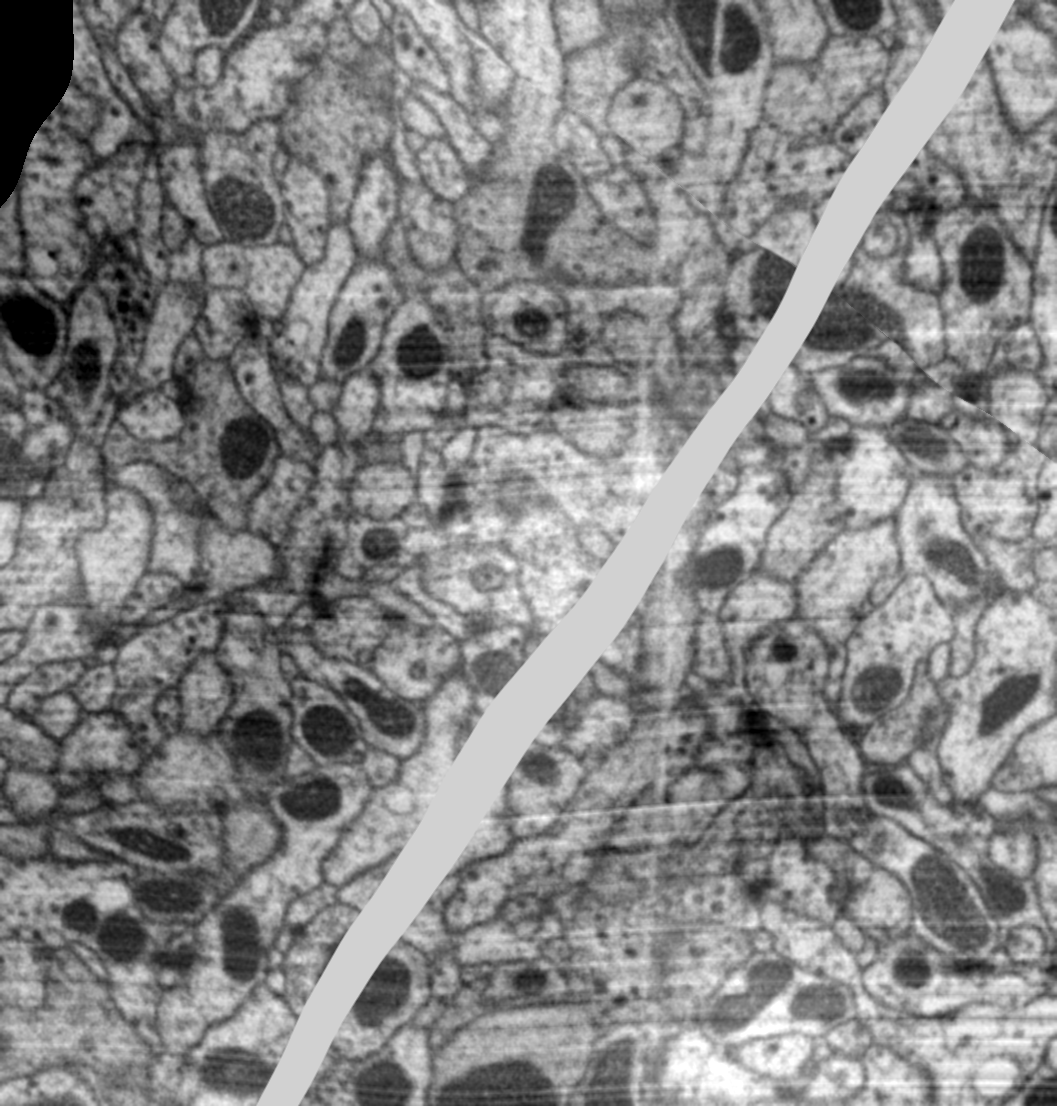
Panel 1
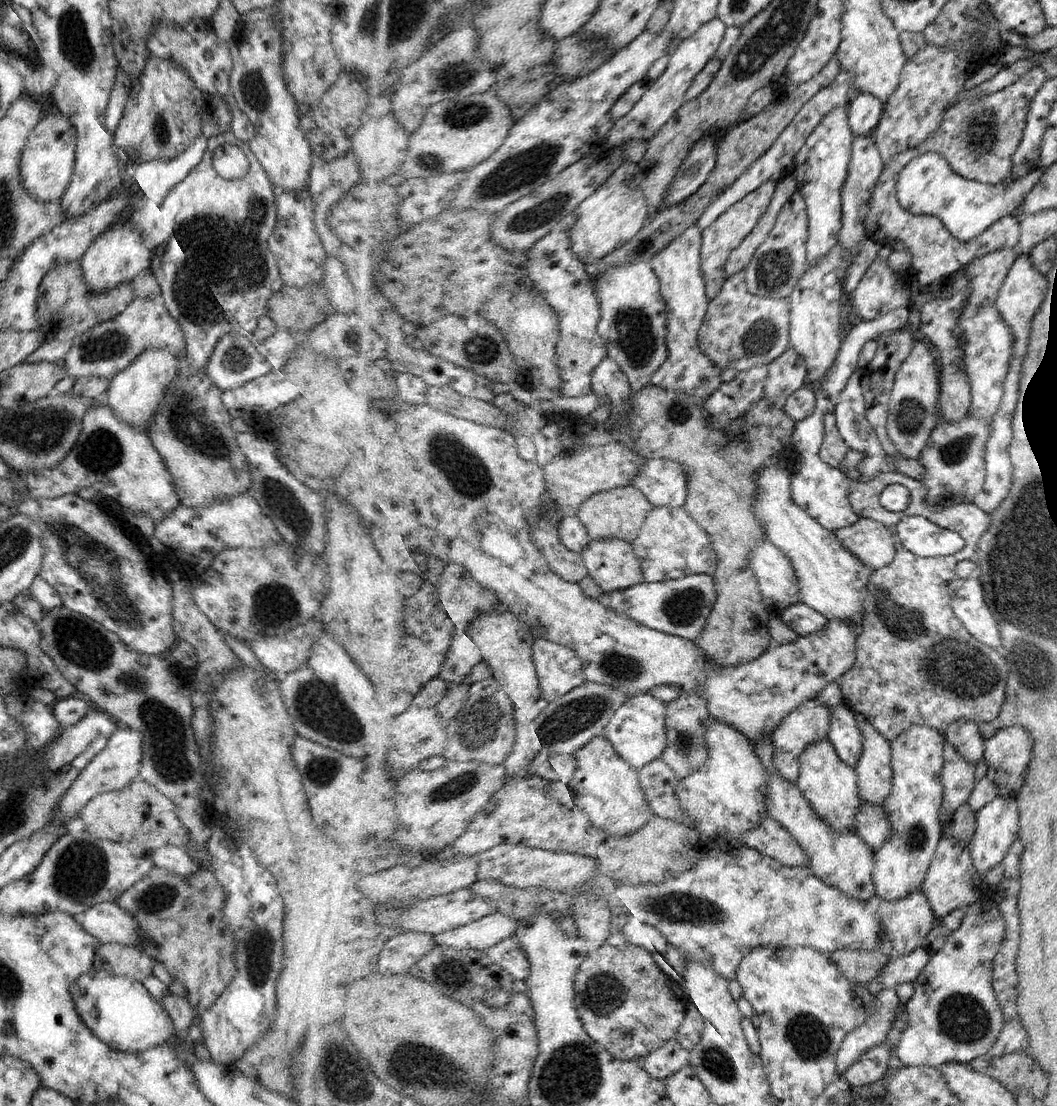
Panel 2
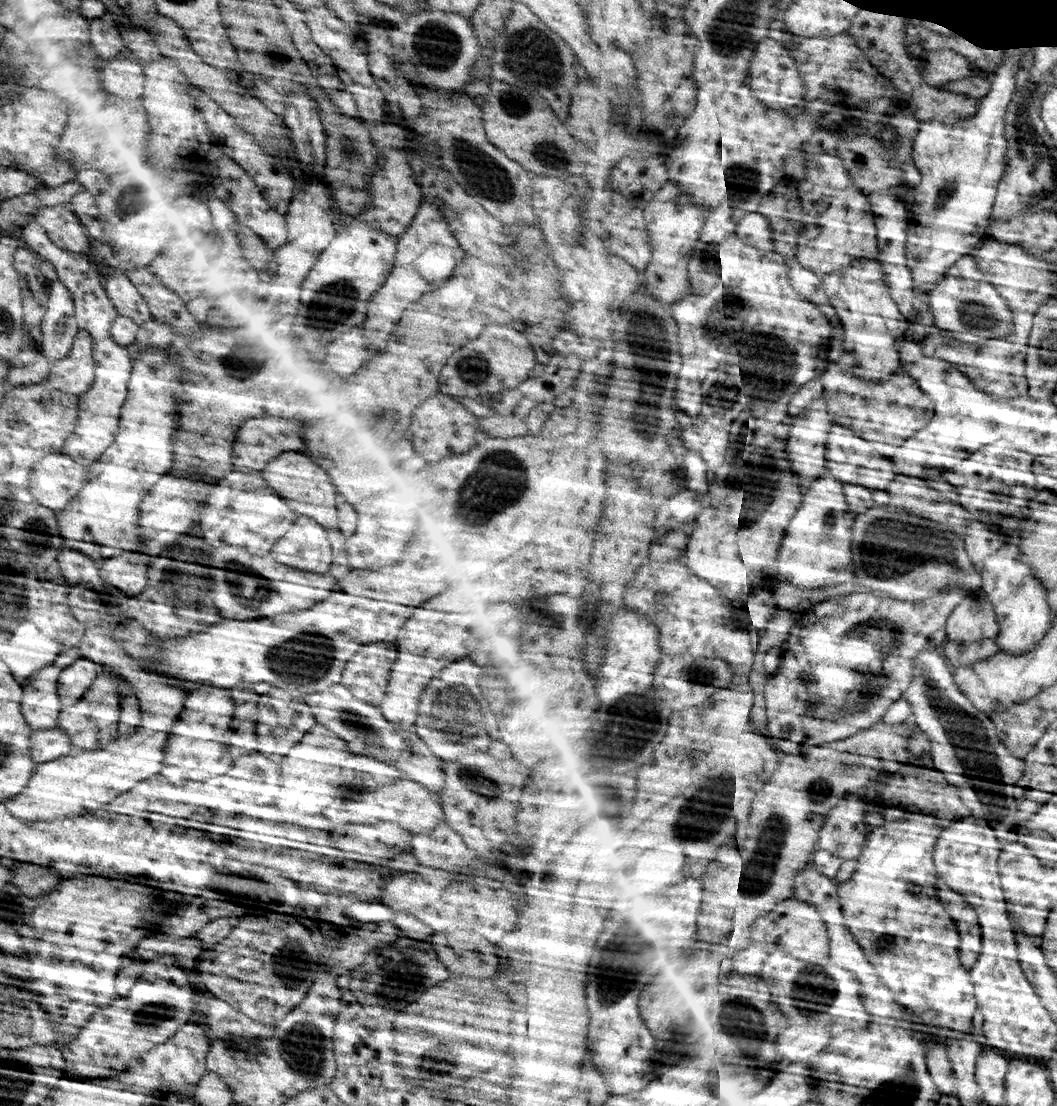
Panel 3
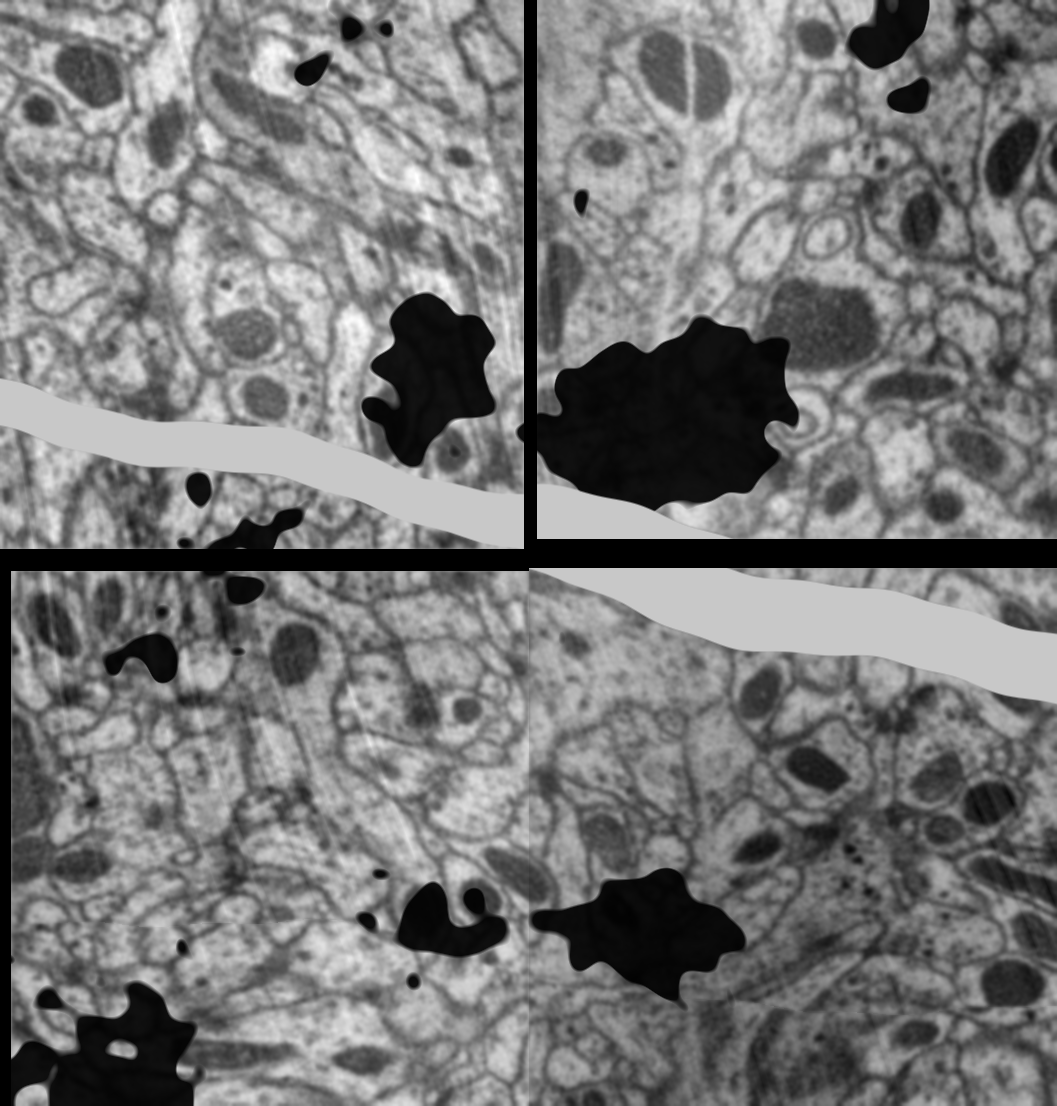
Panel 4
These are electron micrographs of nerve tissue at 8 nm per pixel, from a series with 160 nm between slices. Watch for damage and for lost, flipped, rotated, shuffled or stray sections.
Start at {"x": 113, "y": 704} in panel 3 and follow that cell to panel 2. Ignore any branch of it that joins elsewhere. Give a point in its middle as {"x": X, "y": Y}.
{"x": 826, "y": 782}

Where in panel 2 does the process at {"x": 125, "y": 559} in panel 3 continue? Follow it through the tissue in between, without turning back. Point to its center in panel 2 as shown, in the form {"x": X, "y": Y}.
{"x": 803, "y": 619}

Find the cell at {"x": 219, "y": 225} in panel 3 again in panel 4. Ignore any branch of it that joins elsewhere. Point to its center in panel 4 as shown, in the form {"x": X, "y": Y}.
{"x": 289, "y": 397}

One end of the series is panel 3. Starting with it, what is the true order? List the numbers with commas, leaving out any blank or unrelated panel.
3, 2, 4, 1

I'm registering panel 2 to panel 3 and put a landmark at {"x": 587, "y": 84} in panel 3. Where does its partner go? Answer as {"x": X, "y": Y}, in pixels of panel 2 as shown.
{"x": 392, "y": 93}

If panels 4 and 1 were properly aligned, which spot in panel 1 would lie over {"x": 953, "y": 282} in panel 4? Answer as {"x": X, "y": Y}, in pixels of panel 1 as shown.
{"x": 1005, "y": 320}

